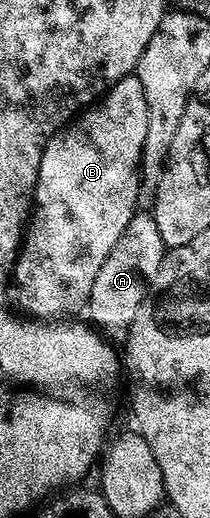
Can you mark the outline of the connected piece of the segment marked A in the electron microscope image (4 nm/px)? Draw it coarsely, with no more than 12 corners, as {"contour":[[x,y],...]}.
{"contour":[[138,211],[99,267],[88,320],[124,342],[167,246]]}

